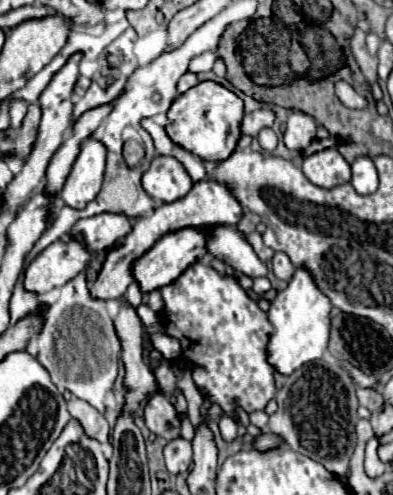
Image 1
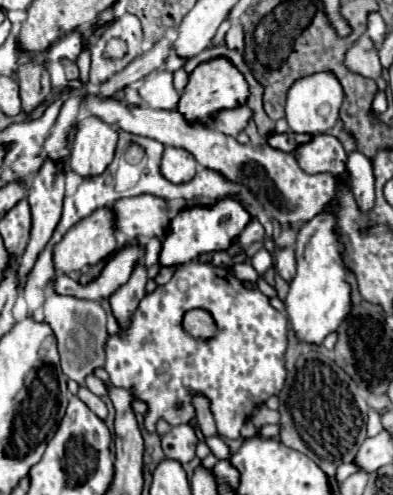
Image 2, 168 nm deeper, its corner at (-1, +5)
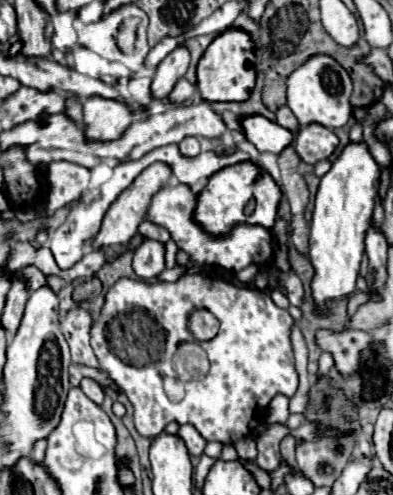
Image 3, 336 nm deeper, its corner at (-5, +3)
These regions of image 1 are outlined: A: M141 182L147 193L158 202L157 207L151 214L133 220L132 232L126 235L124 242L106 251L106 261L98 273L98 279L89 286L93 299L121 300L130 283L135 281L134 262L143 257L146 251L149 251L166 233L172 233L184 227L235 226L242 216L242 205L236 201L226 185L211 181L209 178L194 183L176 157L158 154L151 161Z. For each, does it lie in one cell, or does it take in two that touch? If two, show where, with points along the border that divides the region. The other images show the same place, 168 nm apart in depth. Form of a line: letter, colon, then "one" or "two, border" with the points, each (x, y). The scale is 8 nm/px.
A: two, border (194, 183), (180, 198), (170, 202), (160, 201), (158, 203)

